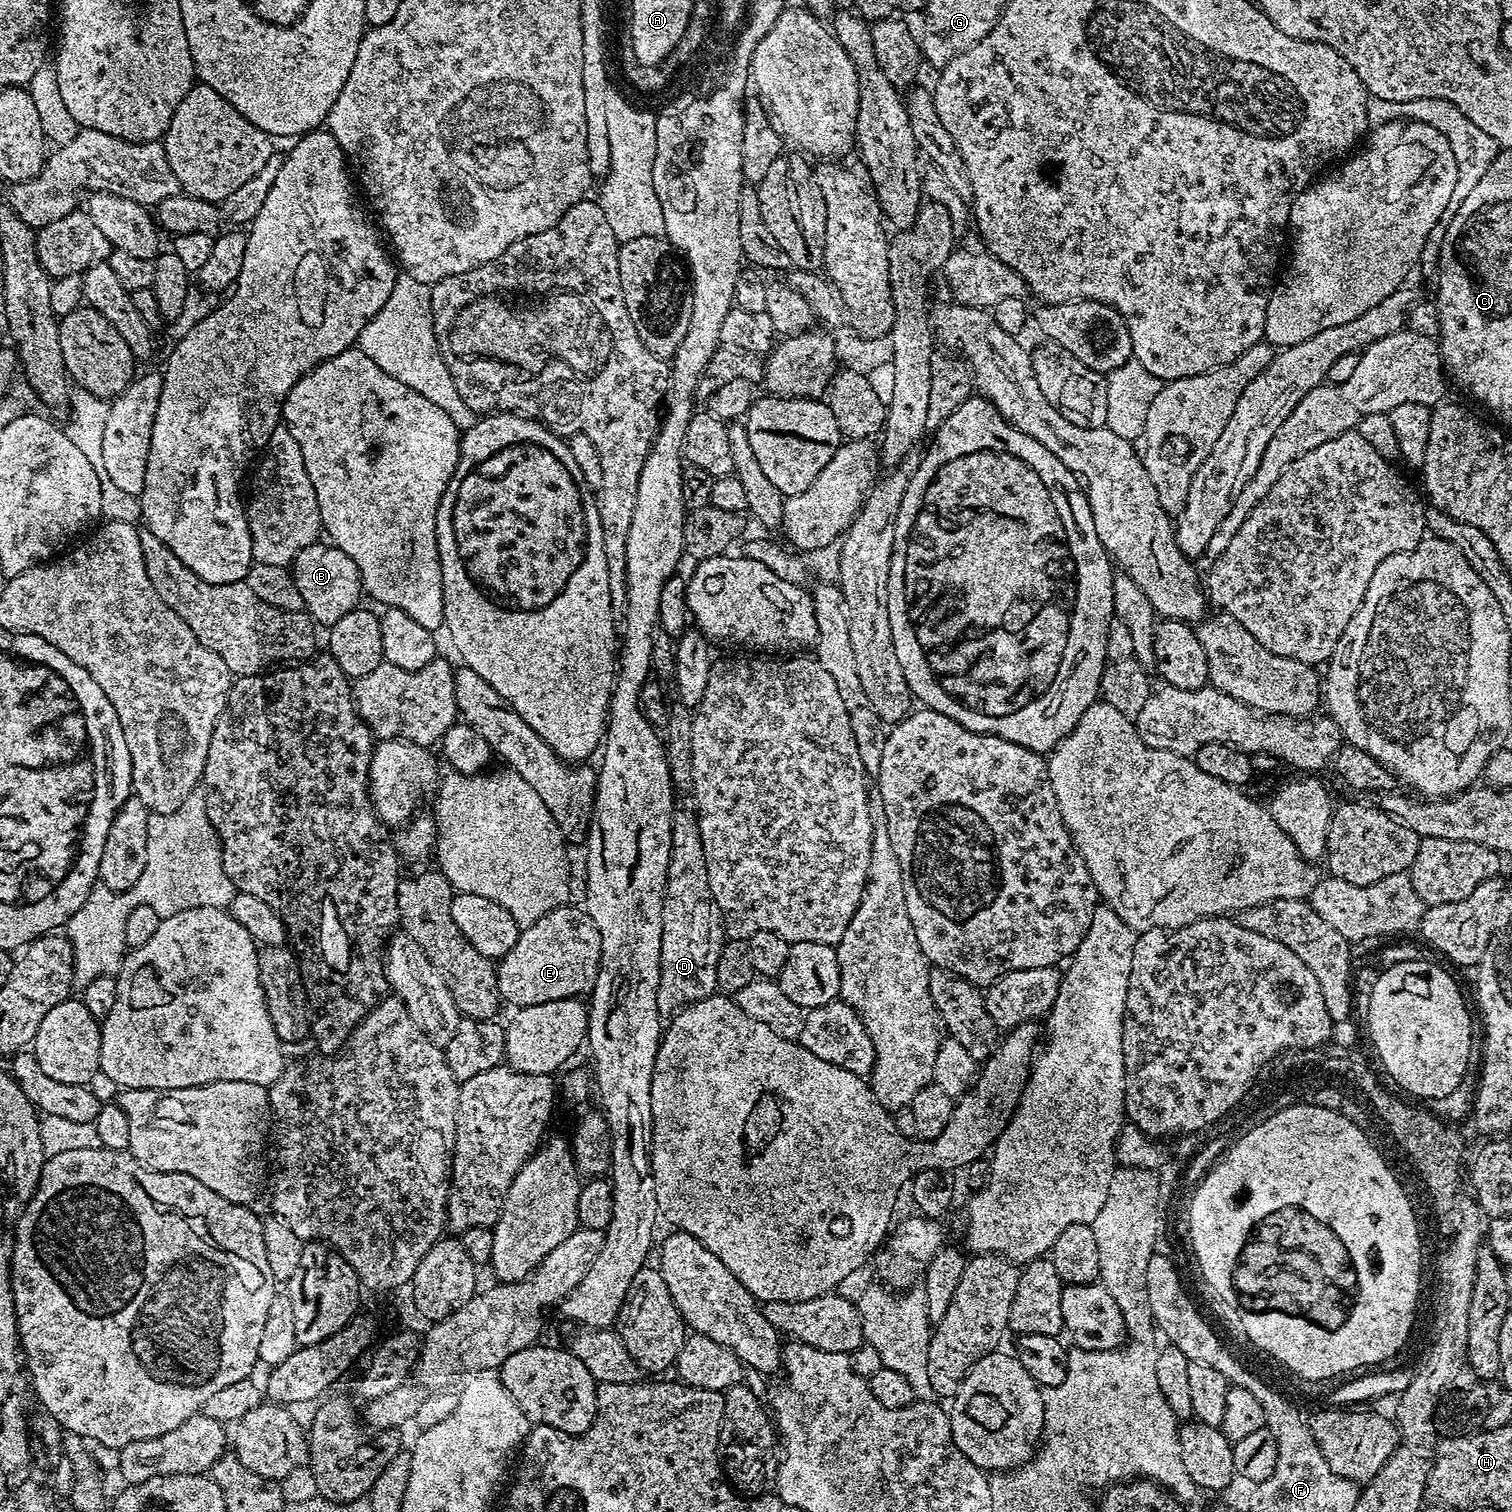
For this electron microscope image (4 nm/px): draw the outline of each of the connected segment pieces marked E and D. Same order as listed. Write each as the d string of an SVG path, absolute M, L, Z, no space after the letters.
M565 906L563 908L556 908L552 912L548 912L542 918L538 918L538 922L527 925L527 927L521 931L518 942L499 961L496 970L496 986L500 989L501 1001L508 1003L509 1000L509 1002L512 1003L512 1006L515 1006L516 1008L525 1008L526 1006L534 1006L535 1004L550 1002L551 1000L570 1000L573 998L580 998L585 994L591 993L599 969L600 935L594 926L594 922L589 918L587 911L585 911L583 907L577 906L577 908L571 908L571 906Z
M677 807L672 813L672 849L662 906L662 950L657 994L657 1009L664 1018L717 991L718 954L722 954L726 943L724 921L720 919L720 911L710 890L700 821L697 813L689 808Z

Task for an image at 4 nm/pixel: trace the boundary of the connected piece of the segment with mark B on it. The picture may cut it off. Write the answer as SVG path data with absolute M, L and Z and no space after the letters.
M317 542L306 546L306 550L299 552L292 561L290 571L294 582L298 582L304 612L317 625L331 626L342 618L342 614L350 614L361 603L362 585L358 566L354 566L352 559L331 543Z

